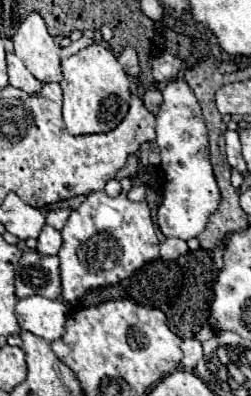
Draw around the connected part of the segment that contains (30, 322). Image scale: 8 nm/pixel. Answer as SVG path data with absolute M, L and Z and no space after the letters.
M40 295L20 299L16 305L16 319L24 331L30 331L46 341L56 341L64 335L64 321L68 309L62 301L52 301Z

